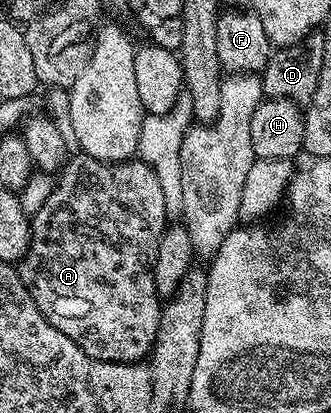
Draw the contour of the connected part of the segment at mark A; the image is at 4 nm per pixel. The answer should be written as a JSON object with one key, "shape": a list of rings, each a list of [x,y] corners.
{"shape":[[[72,155],[58,173],[45,206],[41,206],[41,210],[34,212],[30,221],[31,245],[27,248],[27,253],[23,255],[22,260],[18,261],[17,267],[20,278],[25,282],[33,302],[37,302],[41,314],[50,324],[57,326],[57,330],[61,330],[61,334],[65,334],[65,338],[73,338],[73,342],[77,342],[77,346],[81,346],[81,350],[85,350],[85,354],[89,354],[93,358],[111,360],[114,364],[130,364],[142,361],[150,353],[152,346],[155,345],[161,311],[161,297],[157,286],[153,286],[151,262],[157,254],[157,242],[161,238],[161,234],[169,227],[165,198],[161,195],[161,186],[157,182],[157,174],[153,174],[150,166],[138,158],[110,164],[109,162],[101,162],[92,156]]]}

